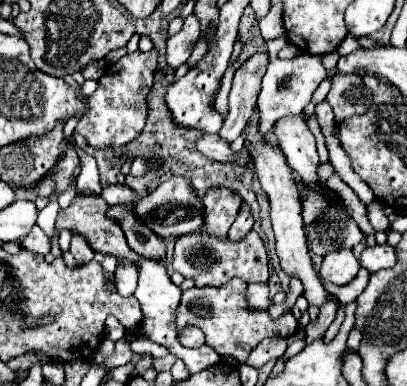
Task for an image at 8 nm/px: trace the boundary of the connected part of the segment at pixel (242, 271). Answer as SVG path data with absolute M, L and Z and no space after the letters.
M201 232L179 236L175 242L173 268L185 278L193 278L195 286L225 286L233 278L241 278L245 284L267 282L269 256L263 240L257 232L249 232L241 242L215 240L215 236L203 236Z

